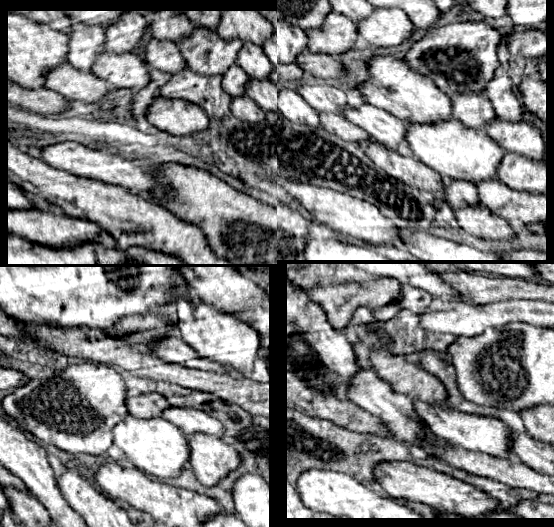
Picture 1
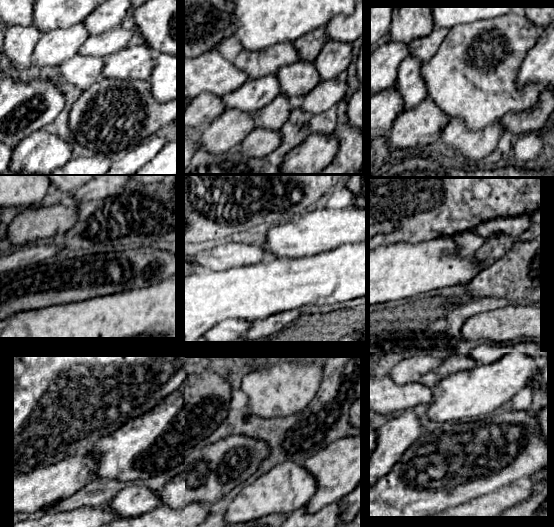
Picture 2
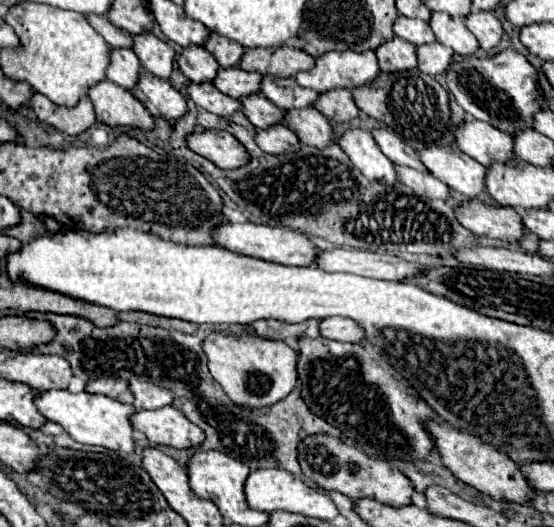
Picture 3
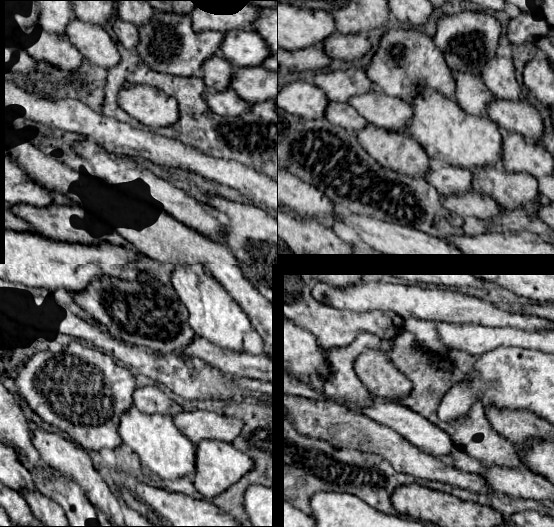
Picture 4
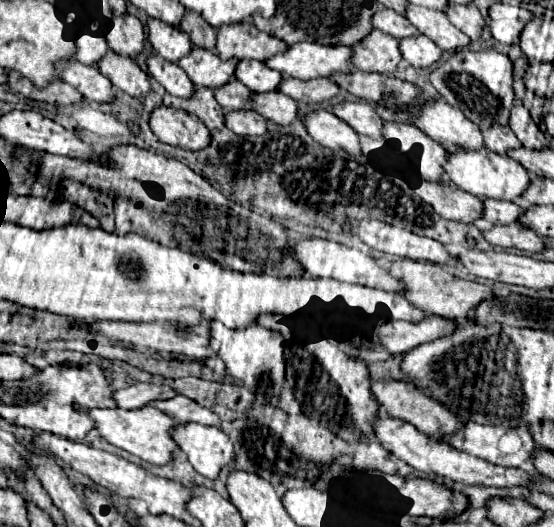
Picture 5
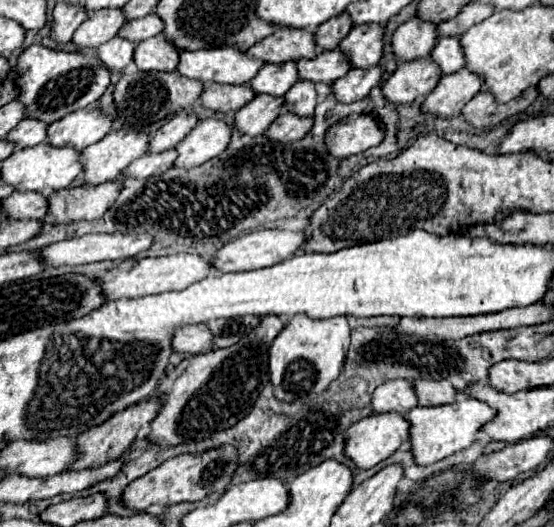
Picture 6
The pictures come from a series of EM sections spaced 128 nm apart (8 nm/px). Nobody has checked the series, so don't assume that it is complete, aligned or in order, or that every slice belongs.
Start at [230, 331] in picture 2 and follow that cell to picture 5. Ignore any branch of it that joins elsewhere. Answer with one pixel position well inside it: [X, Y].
[402, 337]

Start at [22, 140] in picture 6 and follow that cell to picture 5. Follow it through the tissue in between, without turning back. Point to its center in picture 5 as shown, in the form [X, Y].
[500, 140]

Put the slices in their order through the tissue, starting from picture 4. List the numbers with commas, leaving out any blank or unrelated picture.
4, 1, 5, 6, 3, 2

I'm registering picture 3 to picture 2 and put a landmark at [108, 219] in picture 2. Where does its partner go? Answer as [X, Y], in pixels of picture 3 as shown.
[443, 231]

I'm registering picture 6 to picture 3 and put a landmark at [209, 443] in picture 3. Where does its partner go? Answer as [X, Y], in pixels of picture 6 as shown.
[345, 445]

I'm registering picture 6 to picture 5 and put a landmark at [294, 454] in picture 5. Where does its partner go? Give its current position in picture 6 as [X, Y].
[263, 446]

